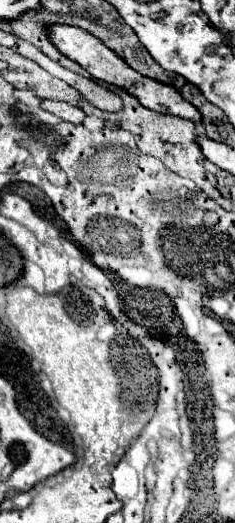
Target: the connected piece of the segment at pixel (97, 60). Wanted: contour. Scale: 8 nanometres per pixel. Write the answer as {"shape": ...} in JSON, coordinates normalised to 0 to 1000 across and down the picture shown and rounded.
{"shape":[[[234,46],[234,50],[209,54],[209,73],[217,73],[217,80],[226,80],[277,107],[294,107],[302,115],[336,119],[404,153],[430,153],[430,157],[455,157],[455,161],[481,161],[481,164],[523,168],[532,176],[549,176],[557,184],[574,184],[617,207],[634,207],[634,210],[651,210],[651,214],[694,214],[694,218],[762,222],[762,226],[813,229],[813,233],[830,233],[830,237],[855,233],[855,214],[847,214],[821,199],[804,199],[796,191],[779,191],[779,184],[770,184],[736,164],[600,145],[591,138],[574,138],[566,130],[549,130],[489,99],[472,99],[455,88],[438,88],[438,80],[430,80],[421,73],[370,65],[362,57],[319,54],[319,50]]]}

